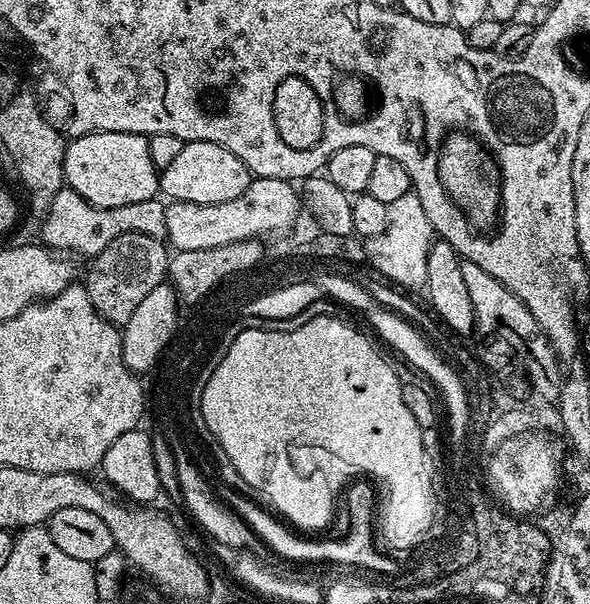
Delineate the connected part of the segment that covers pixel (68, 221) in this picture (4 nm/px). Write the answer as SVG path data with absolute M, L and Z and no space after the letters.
M65 188L57 192L48 213L43 215L41 222L44 223L40 226L41 239L39 238L39 241L53 252L67 252L69 255L85 254L85 259L91 260L98 252L102 252L102 248L106 248L106 244L110 244L110 240L118 240L118 236L122 236L126 232L142 232L146 236L163 239L166 235L164 207L165 203L159 197L154 197L150 200L138 200L138 204L122 204L122 208L97 208L94 204L82 200L82 196L78 196L78 192Z

